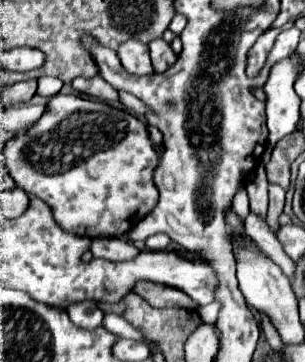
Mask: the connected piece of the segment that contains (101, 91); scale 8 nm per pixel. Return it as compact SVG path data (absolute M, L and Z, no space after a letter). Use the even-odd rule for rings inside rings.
M94 76L94 78L76 78L72 82L72 88L78 94L86 94L90 98L104 100L110 106L120 106L122 104L118 92L114 92L114 88L110 88L110 84L104 78L100 78L100 76Z

